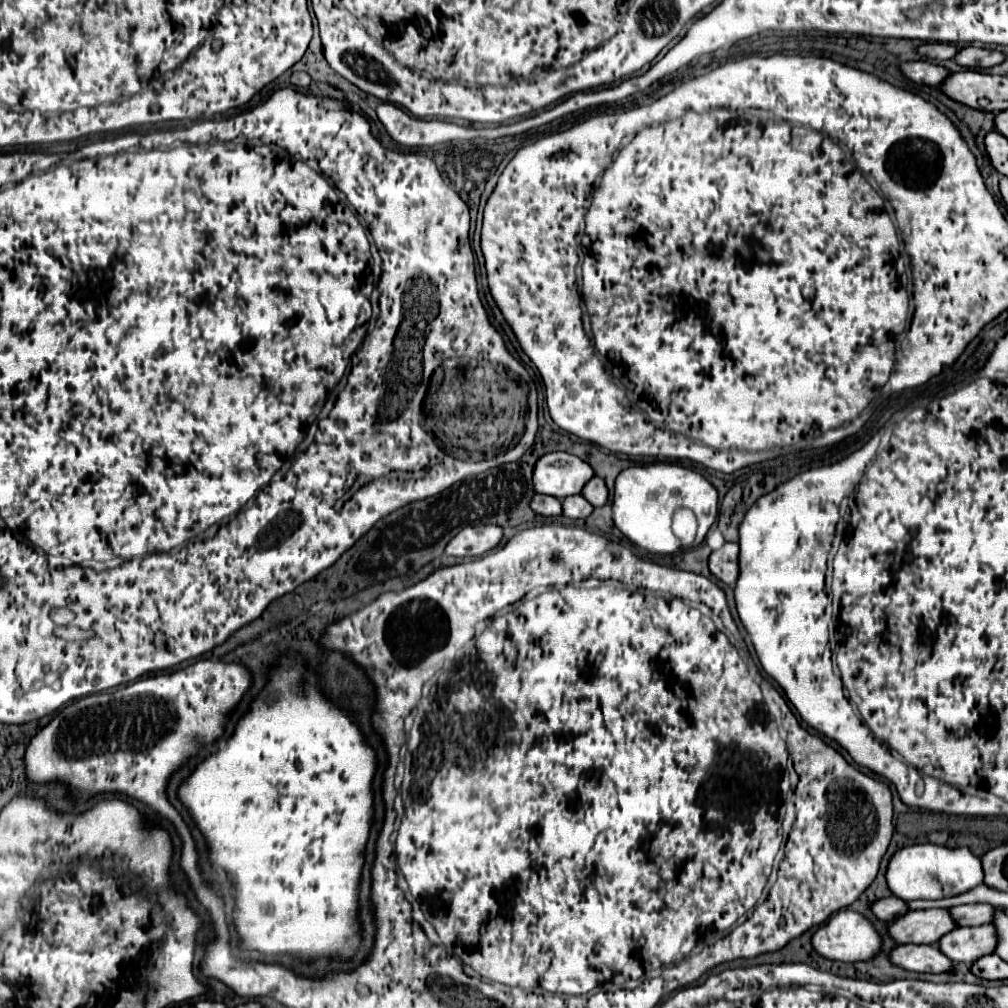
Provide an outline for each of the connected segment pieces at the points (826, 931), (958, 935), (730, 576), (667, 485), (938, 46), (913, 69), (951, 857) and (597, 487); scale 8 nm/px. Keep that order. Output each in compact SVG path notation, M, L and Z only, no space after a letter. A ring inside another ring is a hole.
M839 911L829 921L825 921L823 925L817 927L817 931L811 937L811 945L819 955L823 955L827 959L855 963L855 961L871 959L879 951L881 937L863 915L853 913L853 911Z
M993 925L957 927L953 933L937 941L941 953L945 953L945 957L949 957L953 963L973 963L975 959L993 953L995 943L997 937Z
M725 543L721 549L713 551L709 555L709 569L711 569L711 573L719 581L723 581L727 585L733 585L737 581L737 575L739 575L737 555L739 555L737 543Z
M654 461L623 469L615 479L613 493L613 523L637 547L669 555L681 547L681 539L671 531L671 519L677 509L693 511L697 519L695 545L703 541L717 517L717 489L699 472L675 462Z
M923 43L923 45L919 45L917 53L923 57L929 57L929 59L943 61L943 59L953 59L953 55L957 53L957 47L947 45L947 43Z
M907 61L907 63L901 63L899 65L899 71L911 79L913 83L921 83L921 85L931 85L931 87L937 87L941 85L941 81L949 75L947 69L939 67L939 65L933 65L929 61Z
M923 843L899 849L887 865L885 879L891 893L895 897L901 897L903 901L943 899L943 897L961 895L977 887L983 881L983 869L981 869L981 859L969 853L969 849L949 849L933 843Z
M591 477L587 483L585 483L585 489L581 491L581 495L593 505L593 507L601 507L605 505L609 493L607 493L607 487L605 487L605 481L601 477Z

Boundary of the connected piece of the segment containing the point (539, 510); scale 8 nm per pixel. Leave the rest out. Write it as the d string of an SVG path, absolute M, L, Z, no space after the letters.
M535 495L531 501L531 509L537 515L559 515L561 513L561 501L549 495Z

